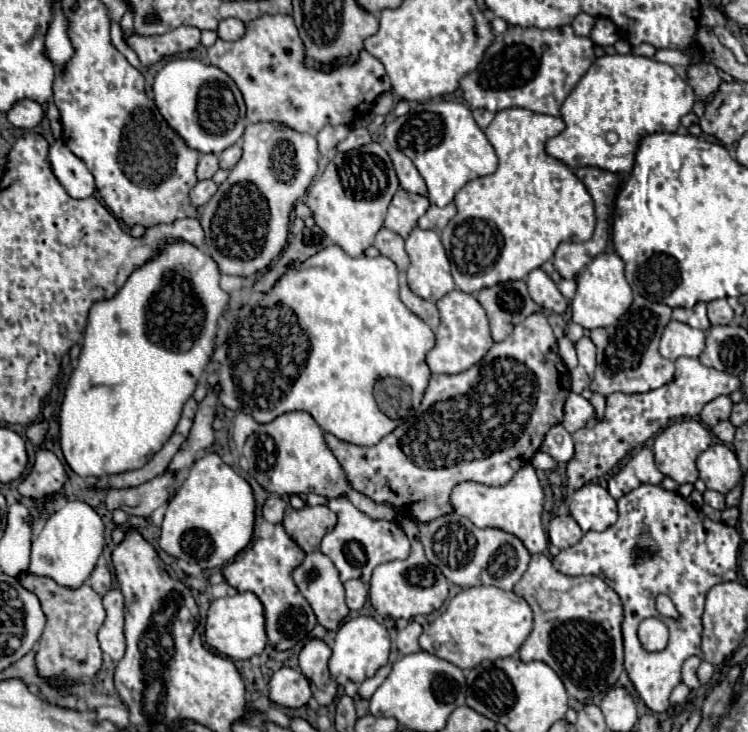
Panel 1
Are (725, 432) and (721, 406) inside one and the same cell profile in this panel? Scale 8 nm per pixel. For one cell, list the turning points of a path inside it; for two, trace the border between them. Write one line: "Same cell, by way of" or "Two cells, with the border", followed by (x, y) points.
Two cells, with the border (710, 429), (713, 426), (715, 426), (715, 424), (718, 424), (723, 420), (729, 419)

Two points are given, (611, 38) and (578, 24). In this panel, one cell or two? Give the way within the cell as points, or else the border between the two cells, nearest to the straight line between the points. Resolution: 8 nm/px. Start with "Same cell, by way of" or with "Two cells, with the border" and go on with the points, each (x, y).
Two cells, with the border (589, 37), (591, 30), (595, 25), (596, 17)

